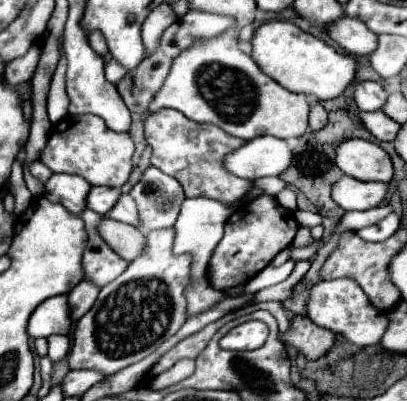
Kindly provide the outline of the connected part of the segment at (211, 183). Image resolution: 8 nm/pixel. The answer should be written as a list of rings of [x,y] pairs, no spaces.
[[[161,108],[159,112],[149,114],[143,122],[143,130],[145,130],[145,140],[153,150],[151,164],[157,166],[161,172],[177,178],[187,198],[205,196],[221,202],[235,202],[249,192],[251,188],[249,180],[231,176],[223,168],[223,156],[239,148],[243,144],[241,138],[229,136],[215,124],[193,122],[185,118],[181,112],[175,112],[171,108]]]

